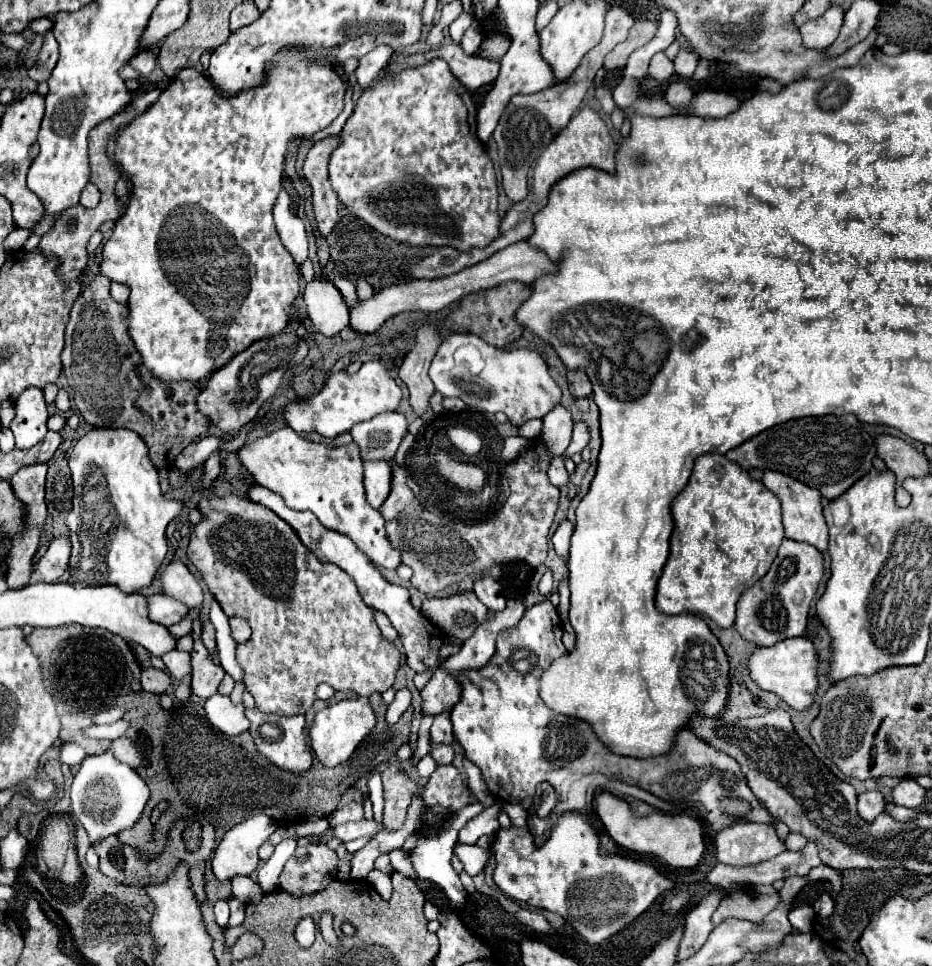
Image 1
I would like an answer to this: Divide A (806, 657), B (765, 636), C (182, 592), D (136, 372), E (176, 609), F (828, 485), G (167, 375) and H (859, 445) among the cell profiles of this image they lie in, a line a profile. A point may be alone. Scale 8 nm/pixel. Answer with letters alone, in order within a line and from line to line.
A
B
C
D
E
F H
G

